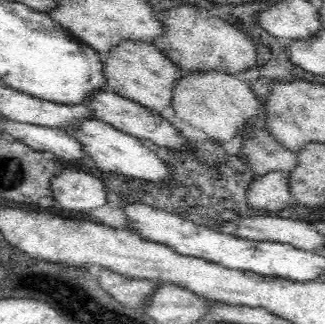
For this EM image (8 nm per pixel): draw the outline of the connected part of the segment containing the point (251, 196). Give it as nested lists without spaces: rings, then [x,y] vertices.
[[[280,171],[256,177],[248,187],[247,201],[252,208],[268,212],[280,212],[296,203],[289,187],[289,177]]]

